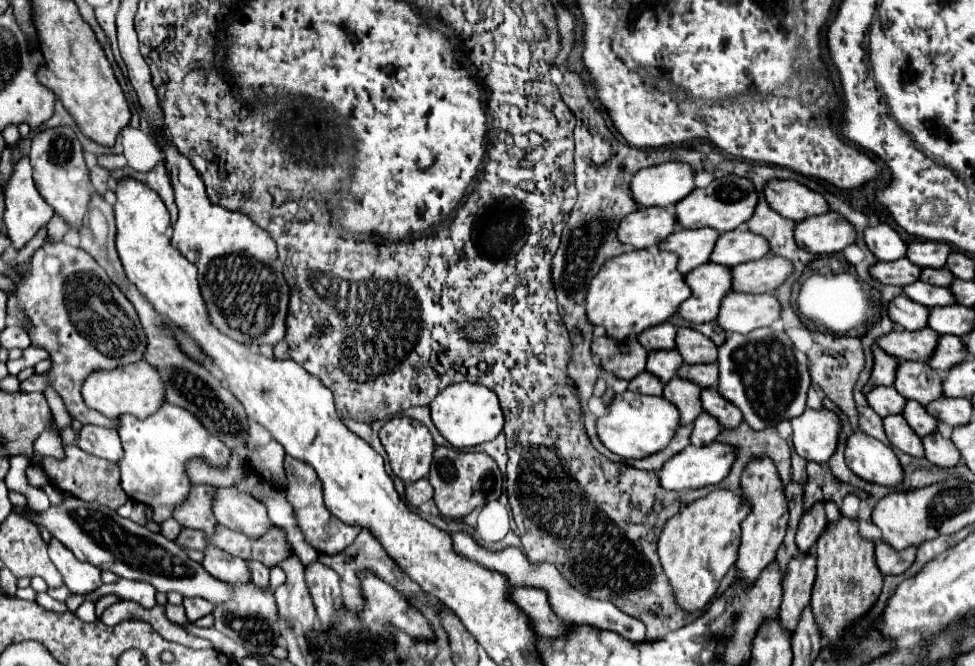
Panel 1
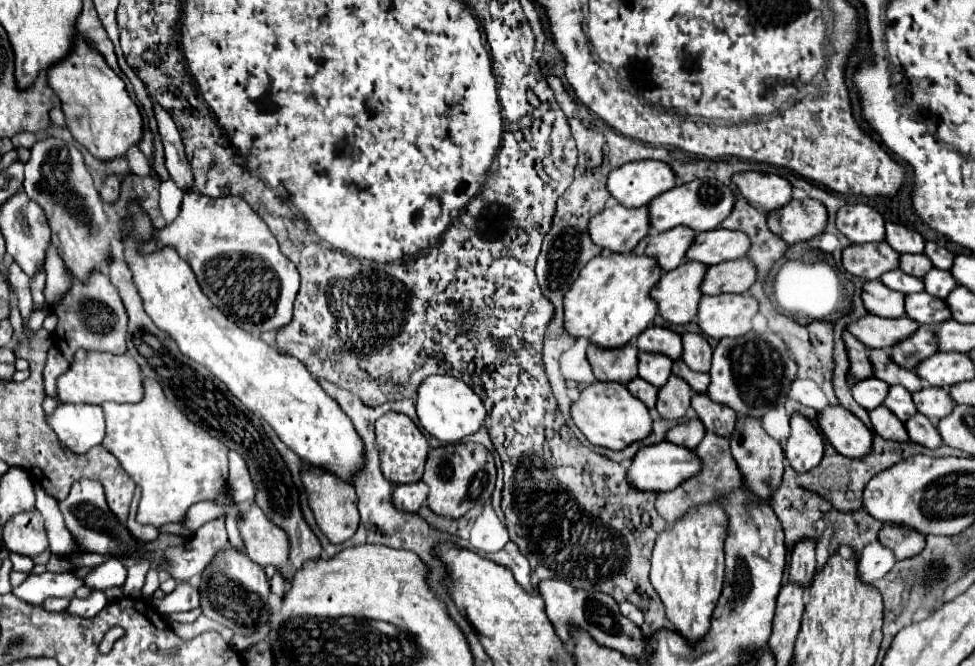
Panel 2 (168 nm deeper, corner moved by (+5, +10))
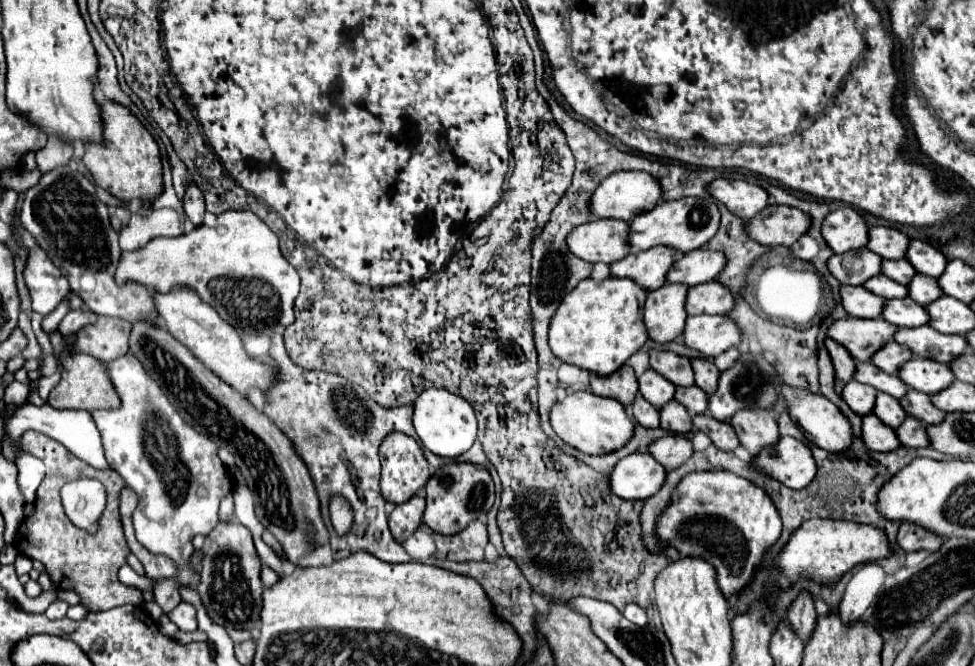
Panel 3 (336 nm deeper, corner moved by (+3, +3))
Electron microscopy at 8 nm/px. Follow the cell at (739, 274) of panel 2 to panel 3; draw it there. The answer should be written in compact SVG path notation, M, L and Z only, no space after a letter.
M717 281L695 285L687 291L687 315L727 315L733 309L733 295Z

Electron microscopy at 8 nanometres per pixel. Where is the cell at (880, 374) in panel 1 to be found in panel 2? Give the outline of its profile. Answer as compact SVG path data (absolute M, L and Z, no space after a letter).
M843 332L843 340L847 344L847 352L849 352L849 360L851 360L849 378L857 378L857 380L871 378L873 366L869 366L869 348L861 346L861 342L857 342L857 338L853 338L853 334L849 334L849 332Z

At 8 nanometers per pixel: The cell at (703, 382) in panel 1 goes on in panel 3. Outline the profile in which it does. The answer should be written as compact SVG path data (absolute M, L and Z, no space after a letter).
M697 385L685 387L685 389L677 389L675 401L679 401L689 411L691 417L707 411L707 395L703 395L703 391Z

